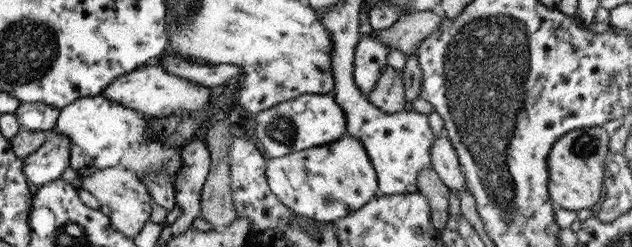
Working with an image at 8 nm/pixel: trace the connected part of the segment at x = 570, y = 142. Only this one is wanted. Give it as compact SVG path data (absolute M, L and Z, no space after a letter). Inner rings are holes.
M601 126L583 127L571 130L555 141L547 159L547 189L556 208L577 212L591 208L599 201L603 189L603 162L609 151L610 137Z

